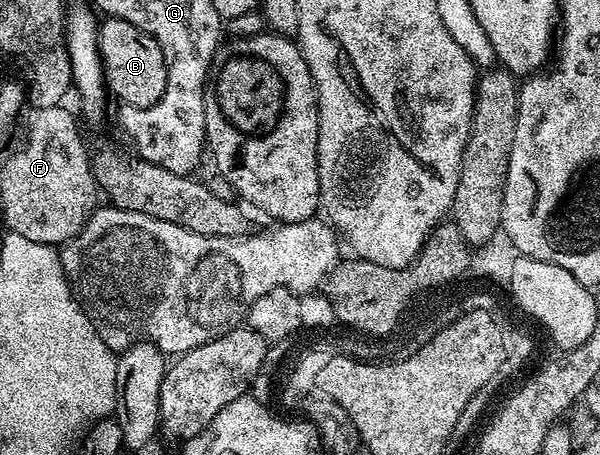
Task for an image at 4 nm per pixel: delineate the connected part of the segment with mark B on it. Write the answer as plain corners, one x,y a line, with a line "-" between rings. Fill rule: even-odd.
106,17
100,23
97,31
97,39
99,40
99,52
101,53
101,63
105,69
105,81
107,90
110,95
113,94
121,102
126,102
126,107
134,110
142,110
148,106
154,106
163,96
163,92
167,88
167,64
165,57
161,51
161,45
147,32
143,32
143,28
139,28
133,22
128,22
125,18

